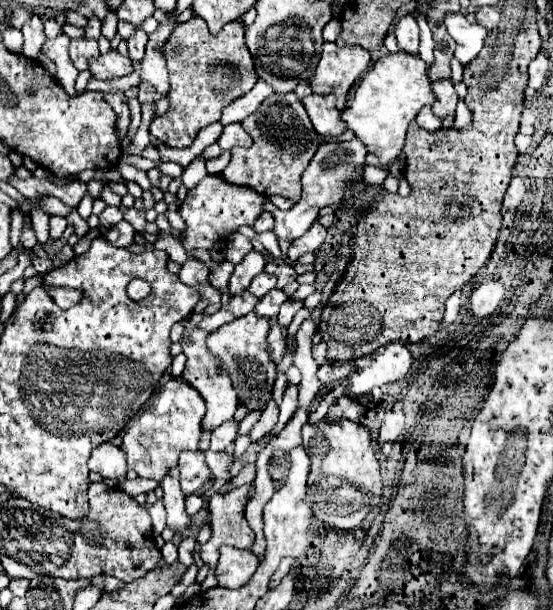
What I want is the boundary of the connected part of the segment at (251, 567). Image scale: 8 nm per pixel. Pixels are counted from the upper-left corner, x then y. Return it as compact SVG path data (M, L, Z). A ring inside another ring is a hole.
M231 546L221 548L221 558L217 564L217 582L223 588L241 588L257 570L257 556L249 550L239 550Z

